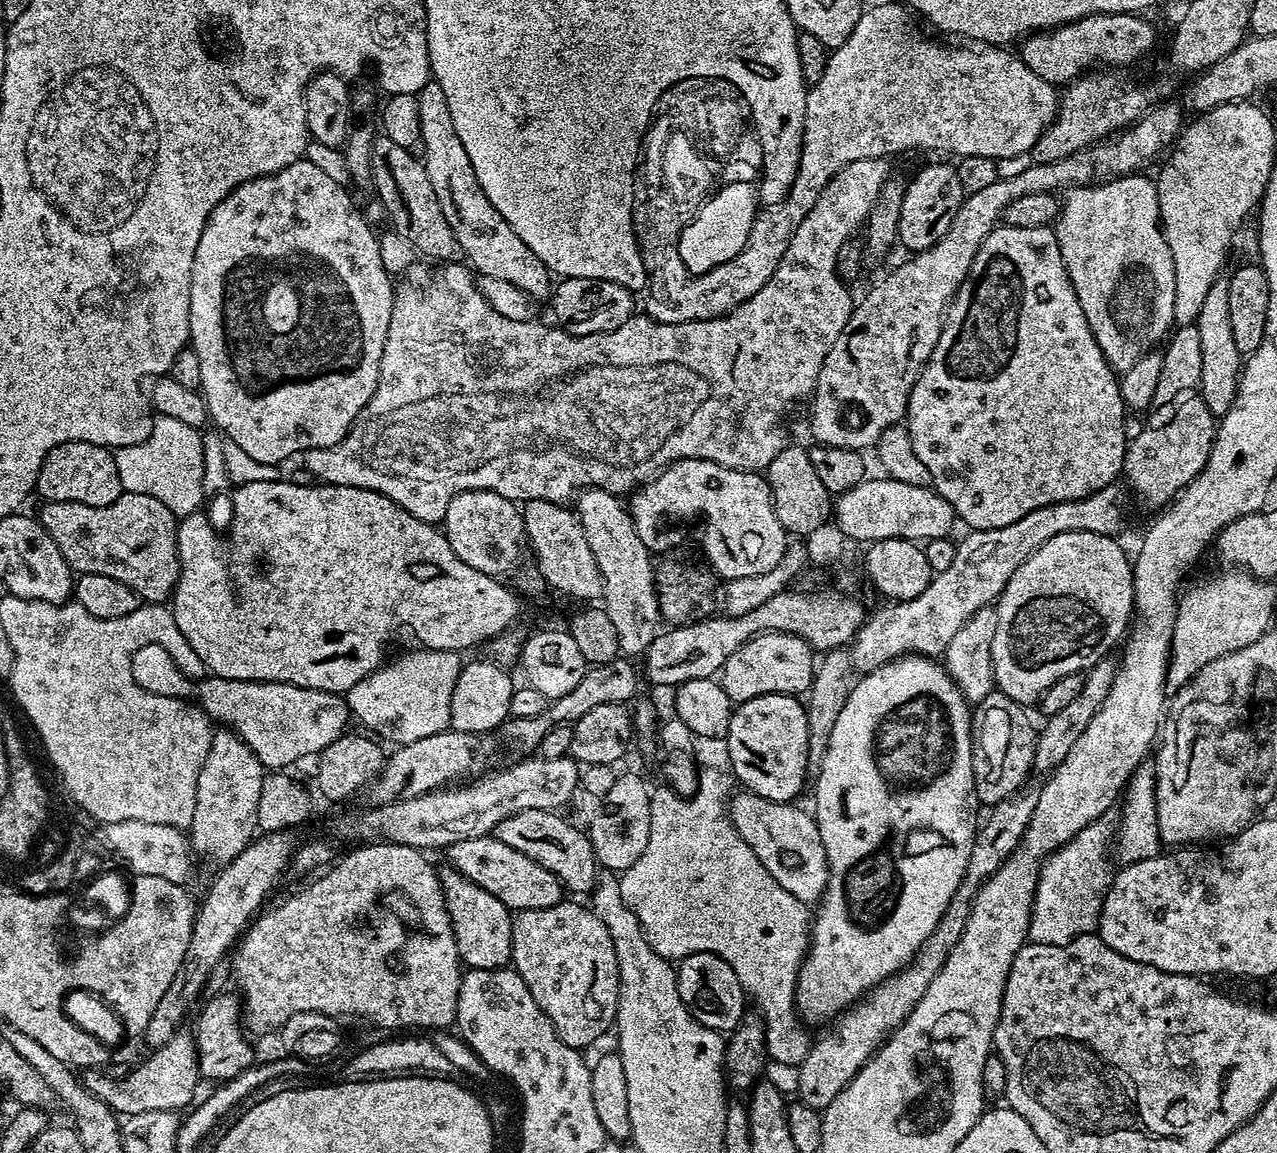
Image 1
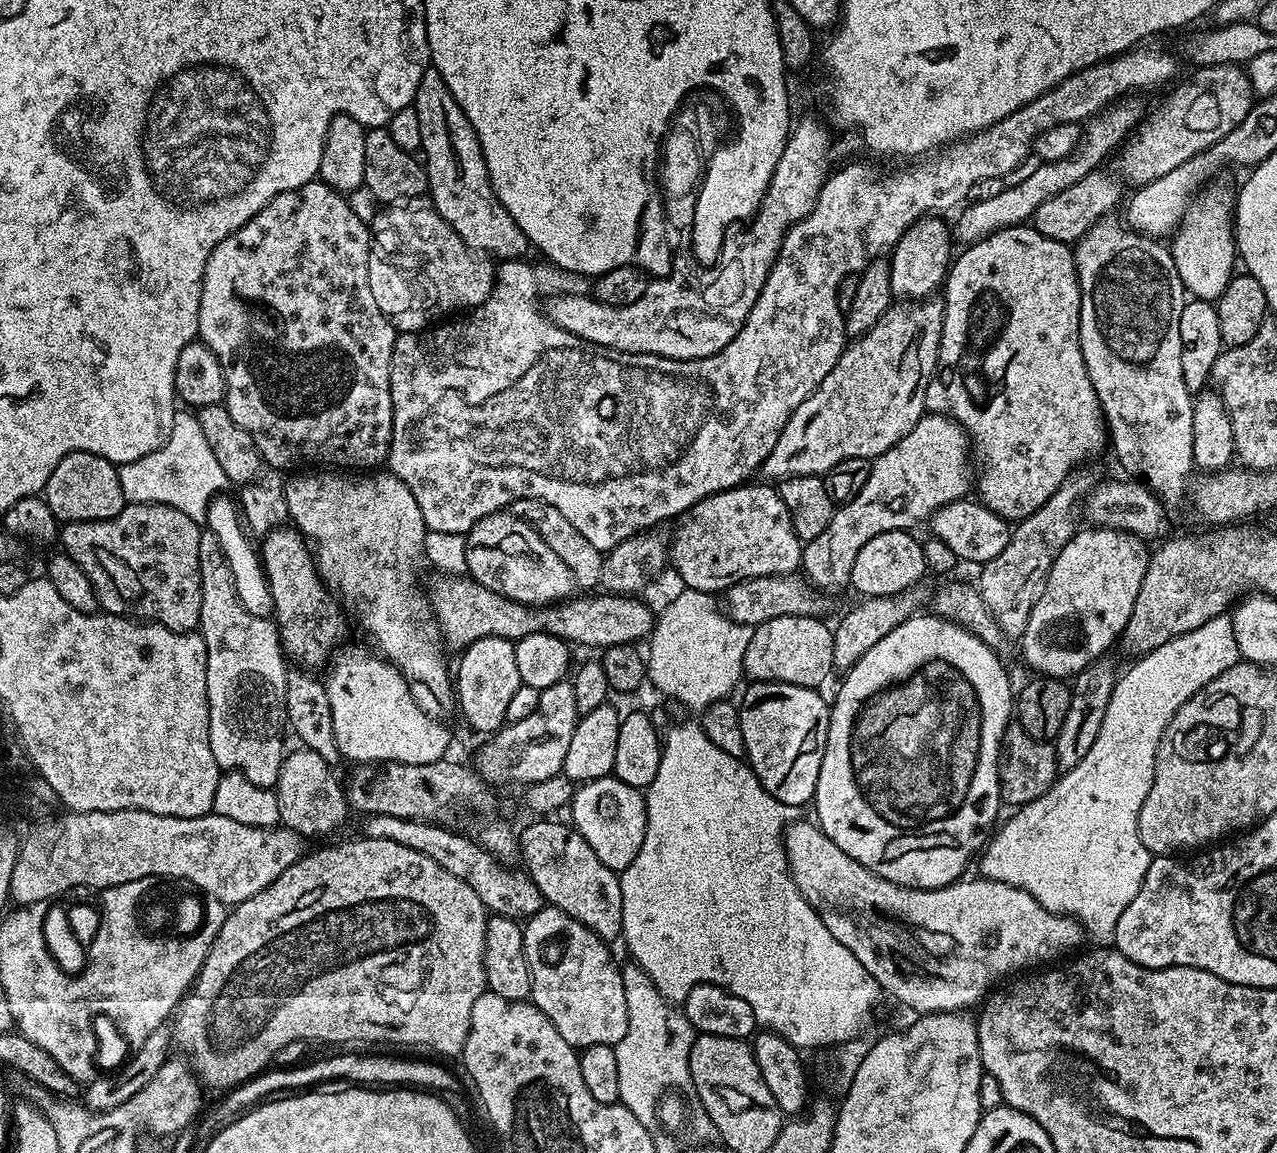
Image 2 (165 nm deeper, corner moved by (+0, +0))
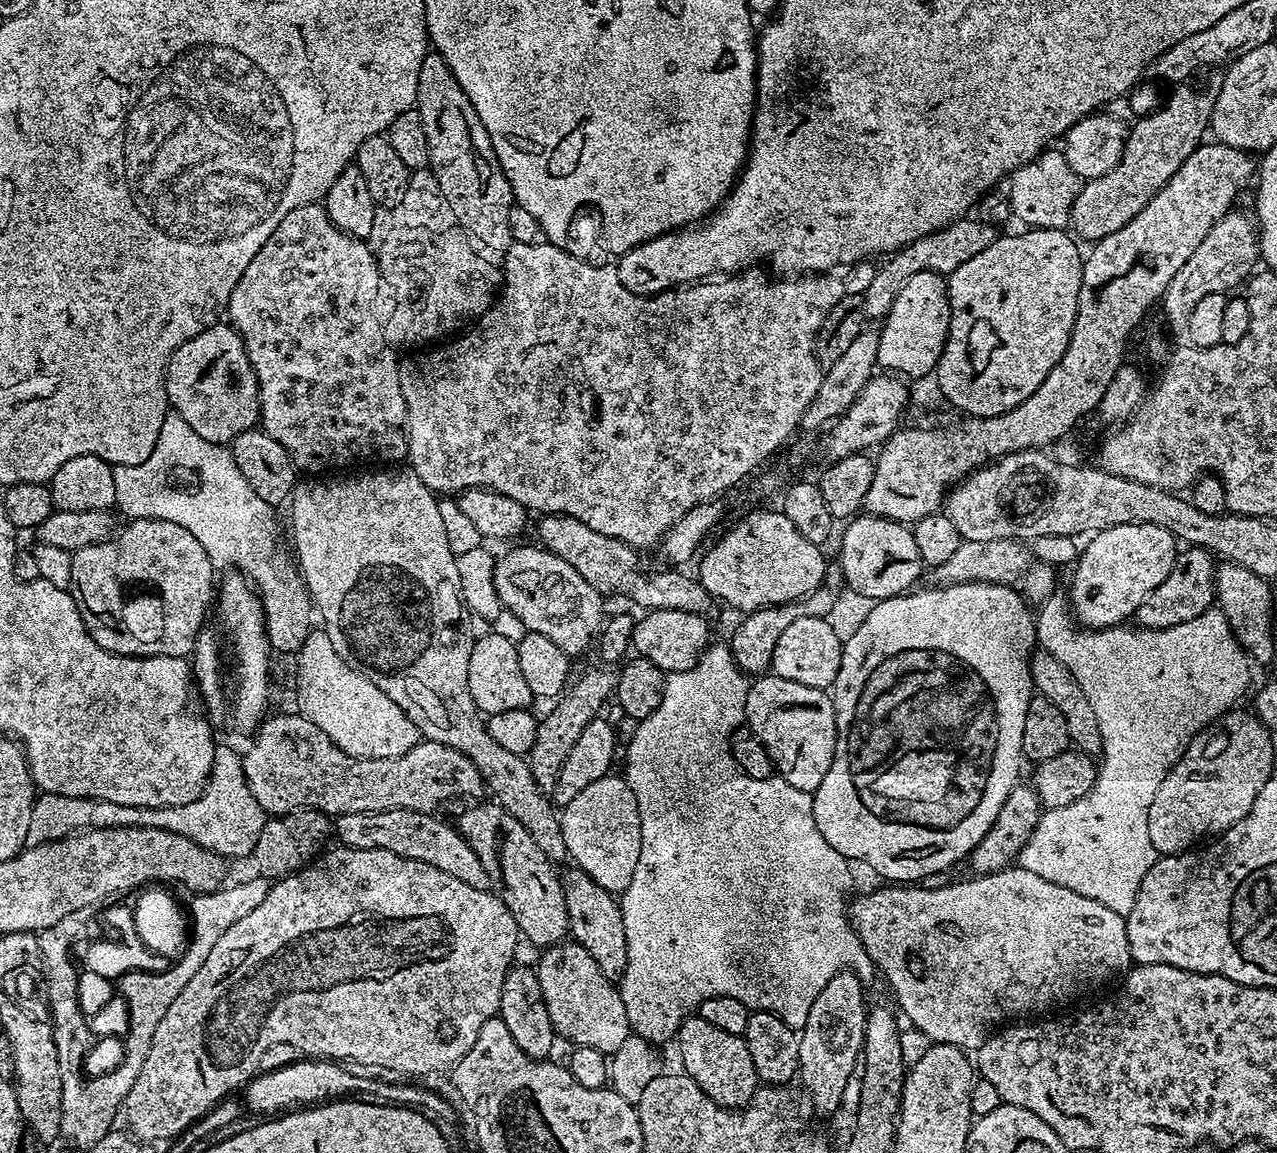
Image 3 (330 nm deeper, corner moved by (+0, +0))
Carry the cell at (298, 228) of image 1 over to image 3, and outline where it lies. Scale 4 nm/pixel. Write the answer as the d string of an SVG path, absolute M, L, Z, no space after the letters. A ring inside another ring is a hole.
M323 203L303 204L294 210L290 210L290 214L286 214L286 218L282 218L282 222L278 222L278 230L274 230L274 234L270 234L270 238L266 238L266 242L262 246L262 250L258 250L258 254L254 254L254 258L250 258L250 266L246 266L246 270L242 274L242 278L238 278L238 286L234 286L234 290L228 299L228 307L226 309L227 319L230 321L236 333L242 338L246 354L250 358L250 366L256 375L256 381L260 387L260 418L259 423L262 425L263 431L268 433L270 438L274 438L274 442L278 442L290 454L293 464L304 474L332 474L337 470L348 470L351 464L364 464L360 466L376 466L379 460L396 460L392 462L400 462L407 457L408 454L408 437L406 435L406 413L404 410L404 399L402 398L402 386L400 385L400 365L398 356L395 356L393 345L387 336L384 336L382 326L377 316L377 303L382 296L382 277L380 274L380 265L378 256L375 251L363 239L347 236L341 228L336 226L332 219L328 216Z

